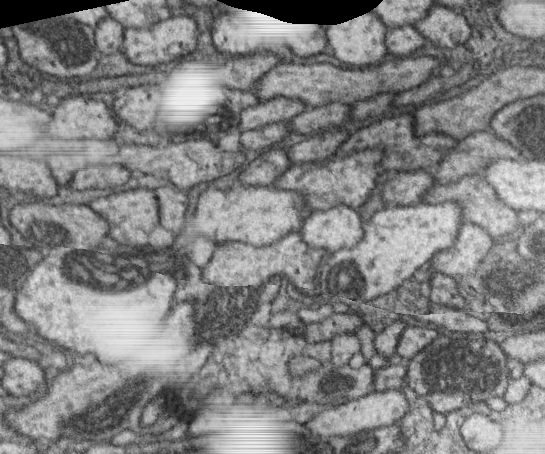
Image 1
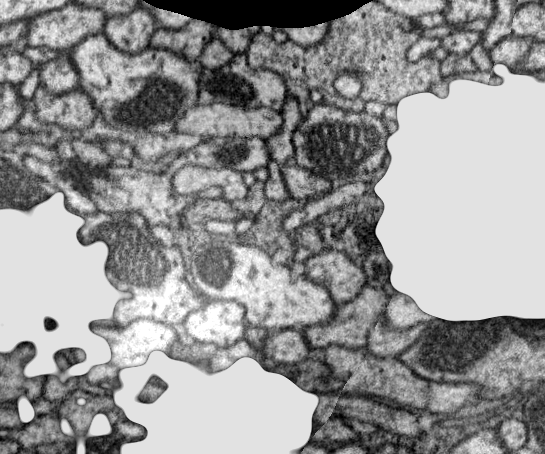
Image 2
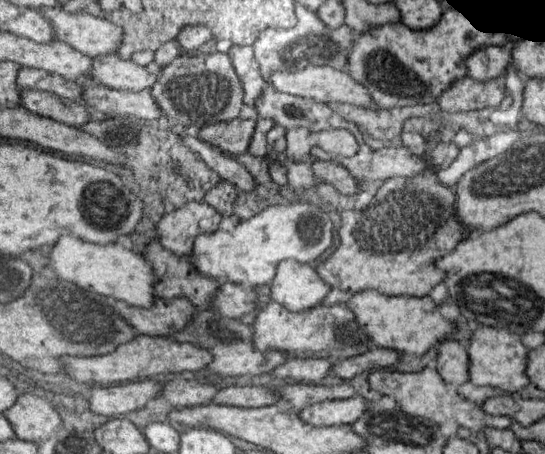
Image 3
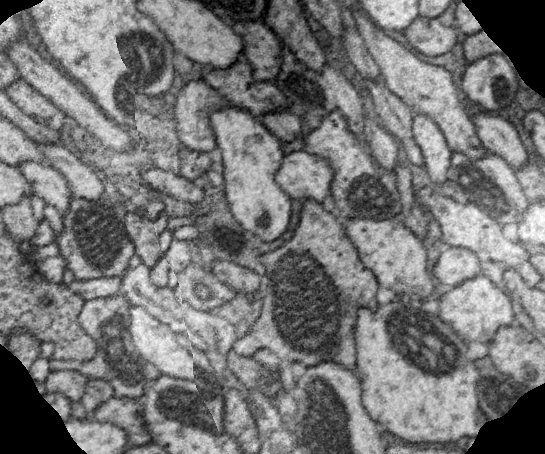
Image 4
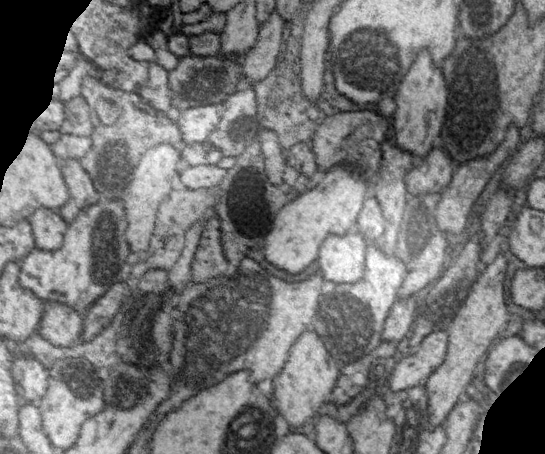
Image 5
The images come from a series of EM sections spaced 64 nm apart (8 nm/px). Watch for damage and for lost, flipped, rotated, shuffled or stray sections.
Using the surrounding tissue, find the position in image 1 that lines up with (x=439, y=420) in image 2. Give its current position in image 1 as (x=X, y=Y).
(x=506, y=60)

